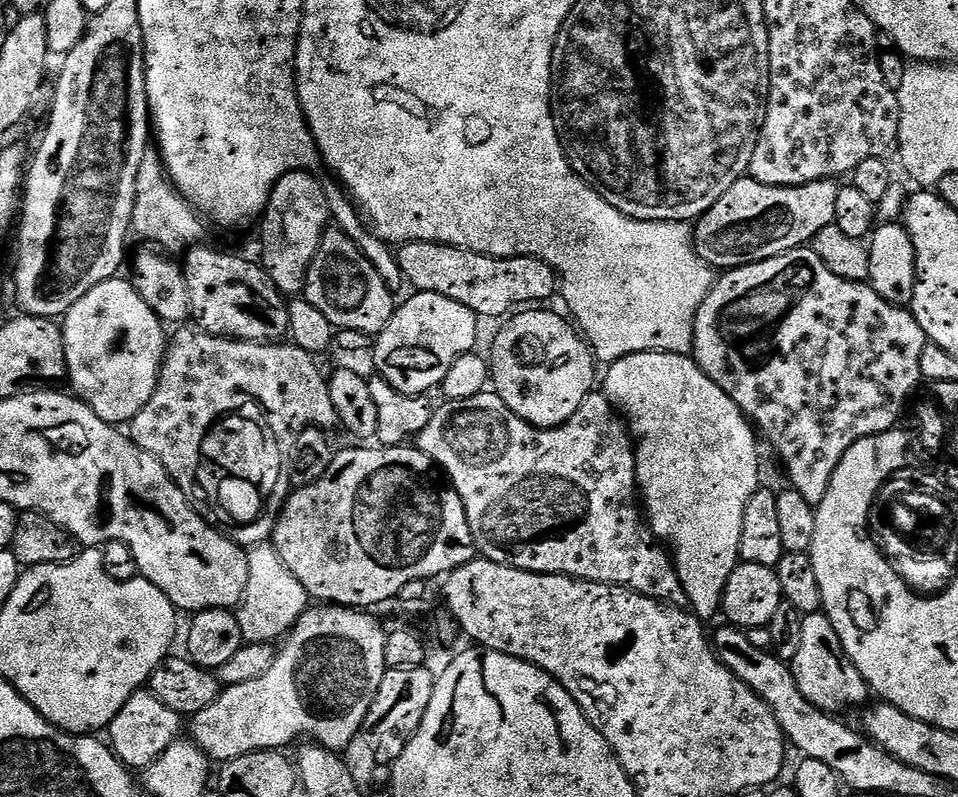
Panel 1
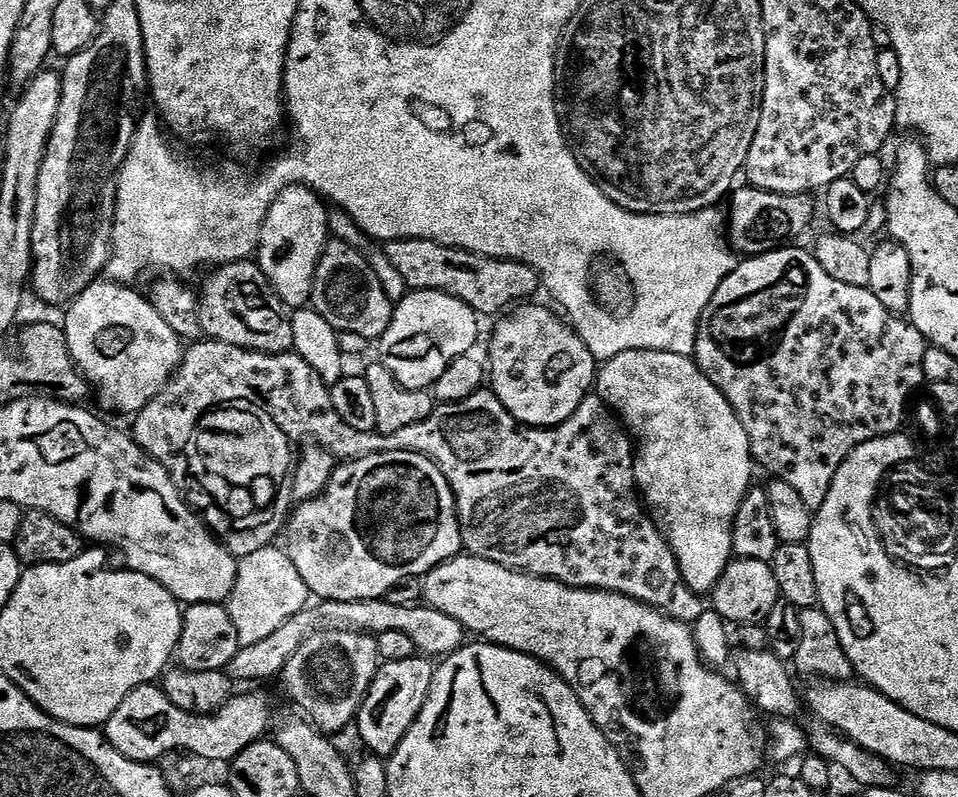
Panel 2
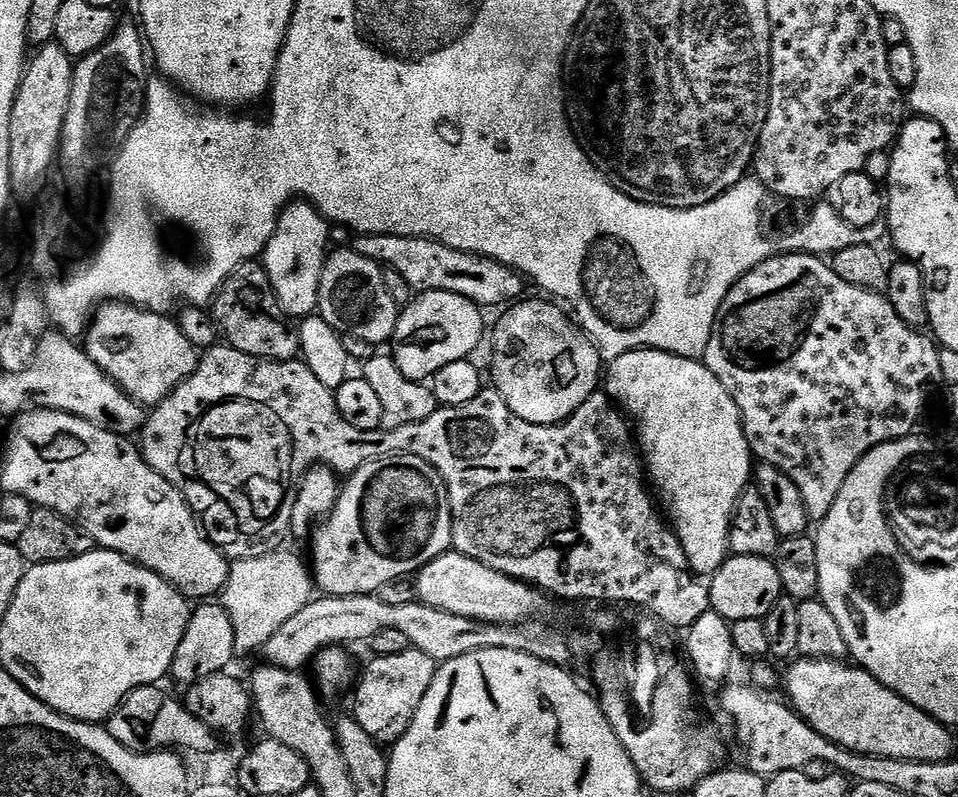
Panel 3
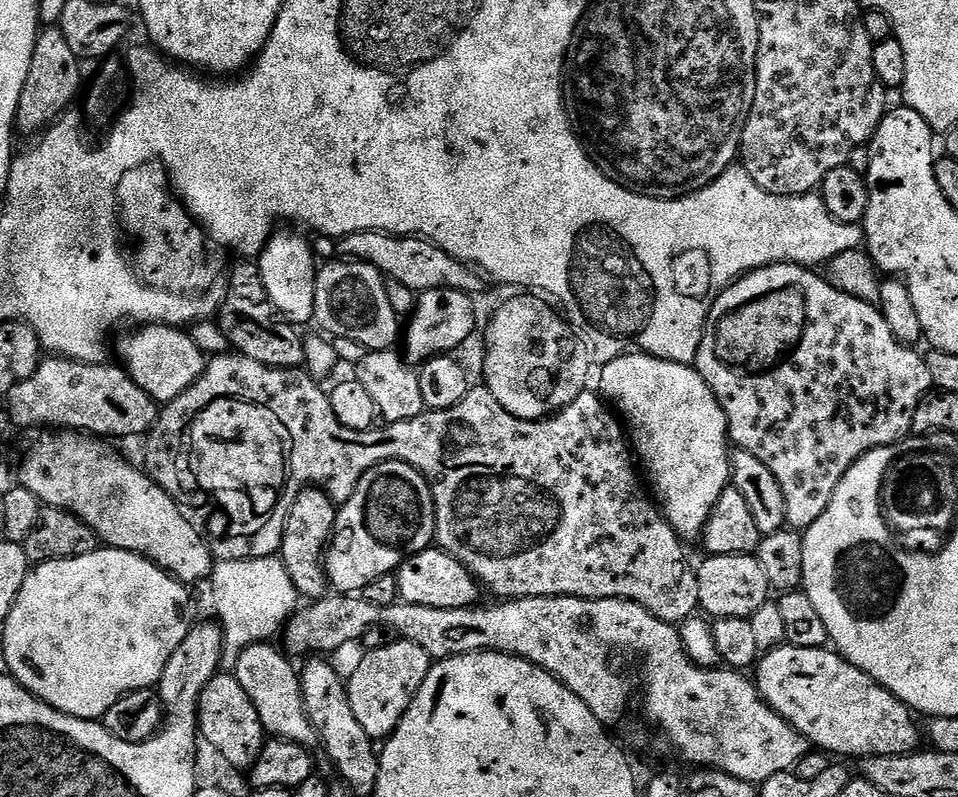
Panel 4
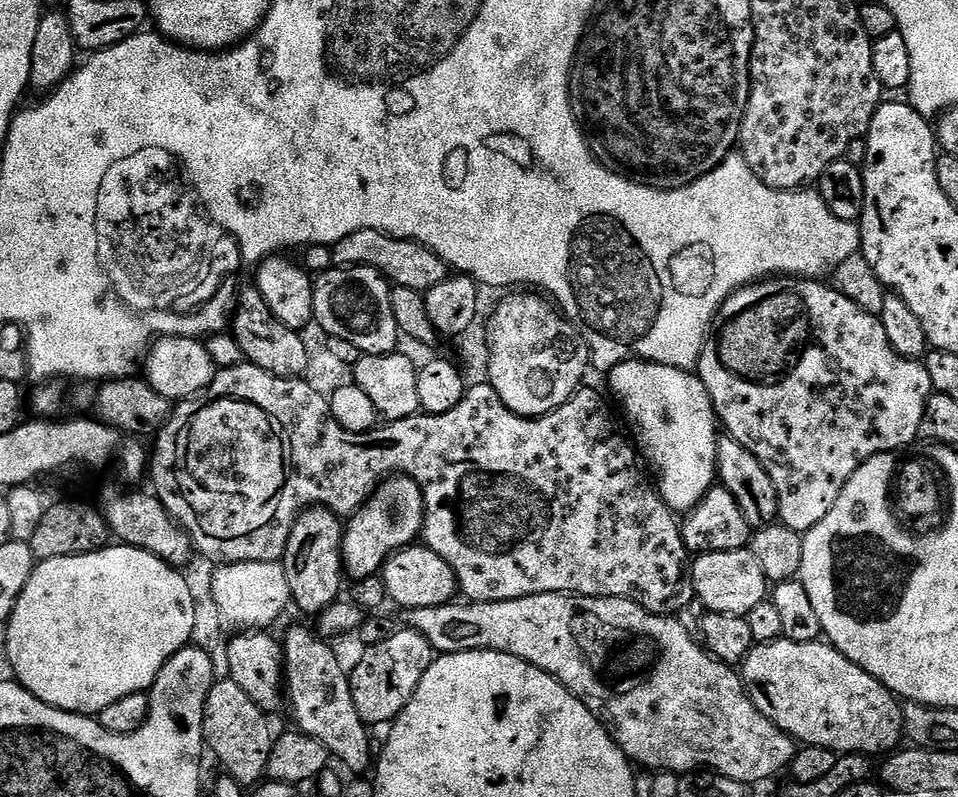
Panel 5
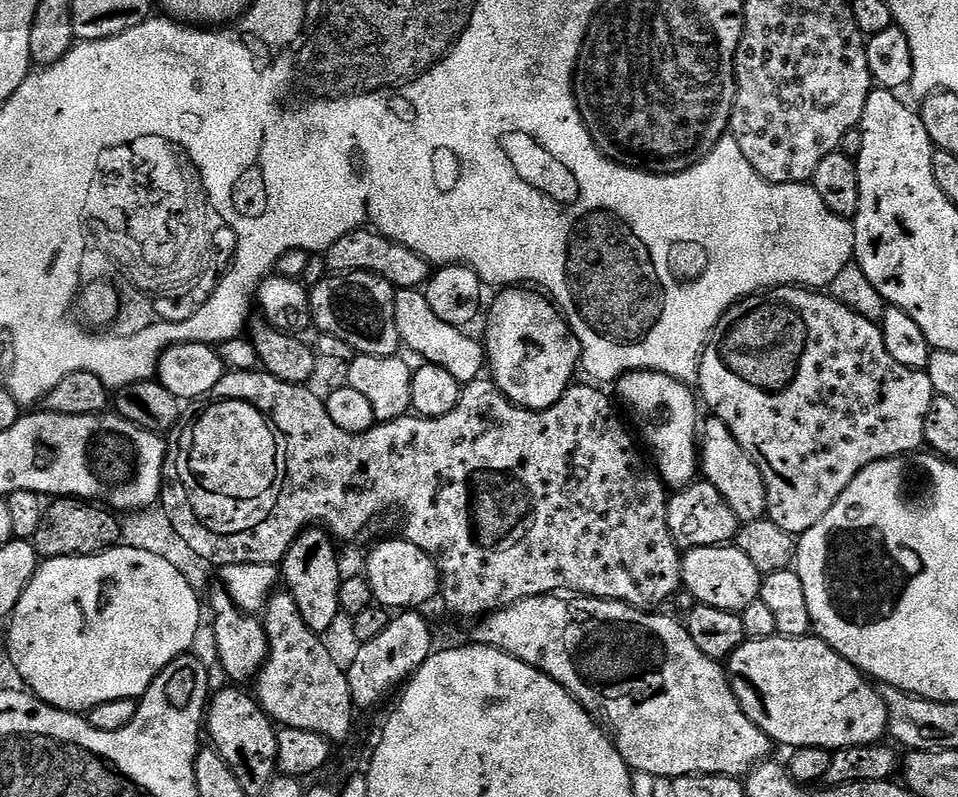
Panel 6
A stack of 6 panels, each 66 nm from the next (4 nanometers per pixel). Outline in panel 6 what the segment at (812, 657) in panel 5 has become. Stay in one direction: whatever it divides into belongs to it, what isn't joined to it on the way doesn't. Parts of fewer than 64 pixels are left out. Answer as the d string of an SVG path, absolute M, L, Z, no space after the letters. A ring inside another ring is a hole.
M777 634L765 640L745 639L744 644L738 646L738 650L734 650L734 654L728 657L726 671L728 674L728 685L732 687L732 693L738 698L740 709L746 714L746 718L750 718L750 722L754 722L757 728L761 732L765 732L777 745L785 744L788 750L795 750L797 748L826 748L835 750L838 748L849 748L850 746L866 746L867 744L879 744L888 736L888 707L881 698L879 691L875 687L871 688L873 685L869 683L859 668L855 668L849 660L839 656L826 641L820 639L815 634L809 634L802 638L786 638Z

